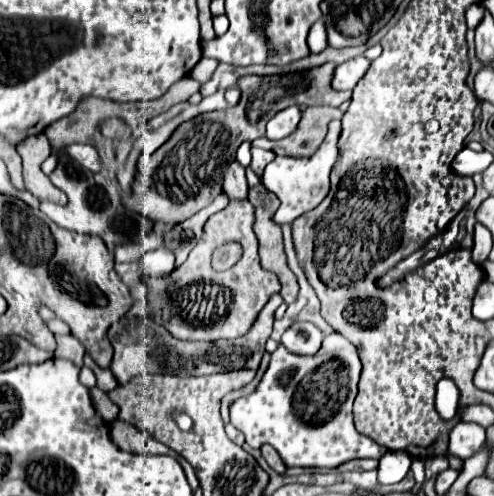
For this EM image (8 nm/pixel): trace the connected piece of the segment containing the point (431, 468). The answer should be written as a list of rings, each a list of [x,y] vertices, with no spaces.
[[[429,457],[425,461],[425,478],[430,479],[430,477],[433,477],[435,474],[439,474],[448,467],[449,463],[446,457]]]

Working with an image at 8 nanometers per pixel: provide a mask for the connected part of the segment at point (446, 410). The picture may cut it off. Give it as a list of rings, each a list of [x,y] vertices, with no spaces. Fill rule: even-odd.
[[[442,379],[438,383],[436,393],[436,411],[444,421],[452,421],[456,417],[456,407],[460,401],[460,389],[452,379]]]

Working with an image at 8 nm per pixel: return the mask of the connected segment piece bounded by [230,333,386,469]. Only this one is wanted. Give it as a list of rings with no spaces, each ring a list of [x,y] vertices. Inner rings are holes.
[[[338,333],[326,335],[320,351],[308,357],[294,355],[280,345],[272,353],[270,367],[264,373],[256,391],[232,403],[230,423],[244,433],[246,443],[252,449],[260,449],[262,445],[272,445],[288,467],[328,467],[330,469],[352,459],[380,459],[380,455],[386,453],[386,447],[378,445],[370,437],[360,435],[354,429],[354,421],[352,421],[352,403],[358,393],[360,371],[362,371],[362,365],[360,365],[356,347]]]

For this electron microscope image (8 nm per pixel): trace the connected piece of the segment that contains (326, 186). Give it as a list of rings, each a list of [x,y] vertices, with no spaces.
[[[332,121],[330,123],[330,131],[328,131],[324,143],[320,145],[320,149],[312,157],[308,157],[308,159],[276,157],[264,169],[262,181],[264,181],[266,189],[270,189],[272,193],[276,193],[276,197],[280,199],[280,209],[274,215],[274,221],[278,225],[292,223],[300,215],[312,211],[328,195],[328,191],[330,191],[330,171],[332,171],[332,165],[334,165],[334,161],[338,157],[336,143],[338,143],[338,137],[340,137],[340,129],[342,129],[342,123],[340,121]]]

